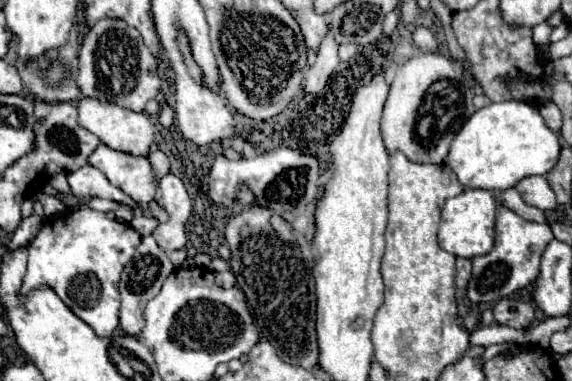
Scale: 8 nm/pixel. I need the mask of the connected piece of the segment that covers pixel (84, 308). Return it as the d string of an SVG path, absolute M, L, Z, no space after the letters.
M82 209L68 211L56 221L48 221L28 245L28 271L20 295L50 287L76 317L94 329L98 337L110 337L118 327L118 281L126 263L140 245L140 233L126 223L106 219L104 213Z

